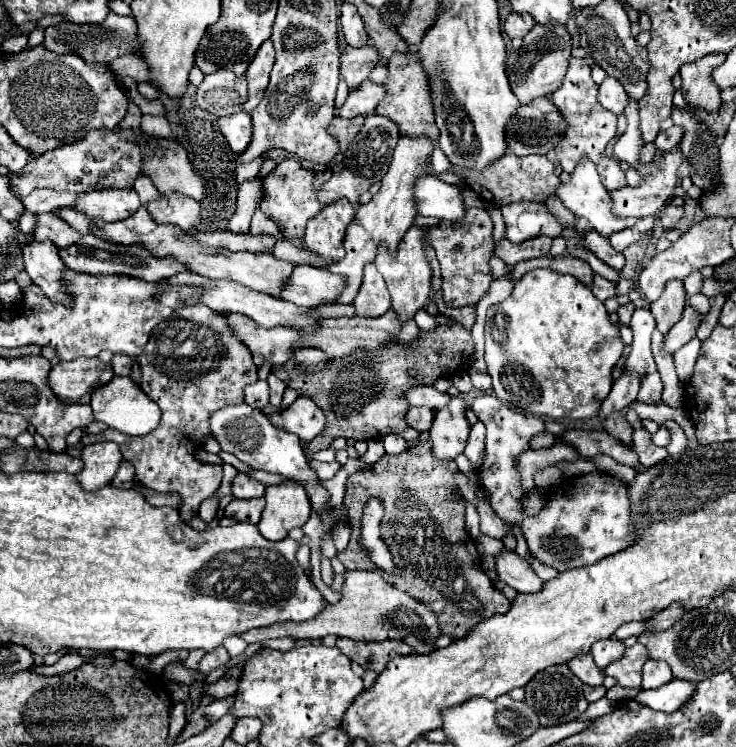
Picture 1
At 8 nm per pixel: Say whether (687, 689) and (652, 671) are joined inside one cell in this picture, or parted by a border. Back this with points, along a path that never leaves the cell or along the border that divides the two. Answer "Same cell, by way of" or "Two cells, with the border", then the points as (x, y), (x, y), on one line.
Two cells, with the border (642, 689), (654, 690), (655, 688), (660, 688), (661, 686), (668, 684), (669, 682), (671, 682), (671, 680), (674, 679)

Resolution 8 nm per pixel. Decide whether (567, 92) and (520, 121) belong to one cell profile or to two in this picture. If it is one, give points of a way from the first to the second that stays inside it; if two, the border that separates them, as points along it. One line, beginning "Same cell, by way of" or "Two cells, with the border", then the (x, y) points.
Two cells, with the border (548, 97), (553, 106), (558, 108), (562, 119), (566, 122), (565, 135), (555, 149)

